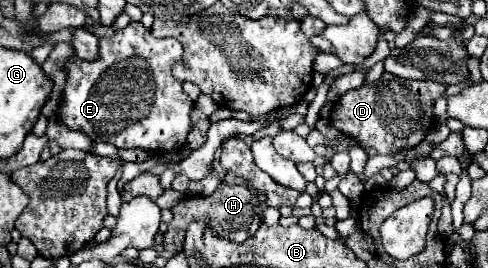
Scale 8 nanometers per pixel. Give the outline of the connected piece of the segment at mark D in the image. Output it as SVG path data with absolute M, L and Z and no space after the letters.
M388 72L382 74L382 78L372 84L372 86L360 86L354 90L348 90L334 106L330 112L330 122L348 138L354 138L368 156L374 154L394 154L396 150L404 150L404 148L412 148L418 146L424 136L428 134L428 130L432 128L432 106L438 98L446 96L446 84L440 82L420 82L420 80L402 80L398 76L392 76Z

